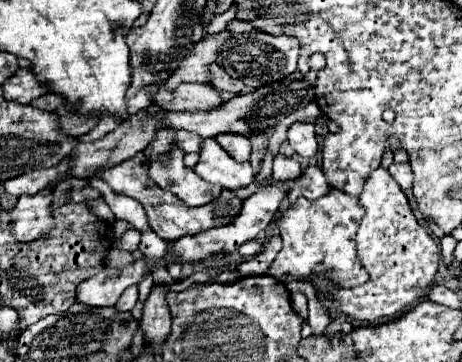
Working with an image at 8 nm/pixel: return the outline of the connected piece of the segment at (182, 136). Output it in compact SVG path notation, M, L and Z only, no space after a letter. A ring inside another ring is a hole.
M186 130L176 132L176 146L180 146L184 152L198 152L202 148L202 136Z

